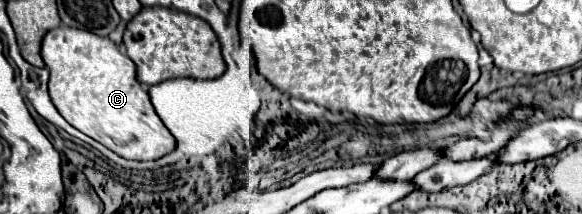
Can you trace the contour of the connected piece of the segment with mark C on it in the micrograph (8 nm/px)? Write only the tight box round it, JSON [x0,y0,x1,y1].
[41,26,175,160]

